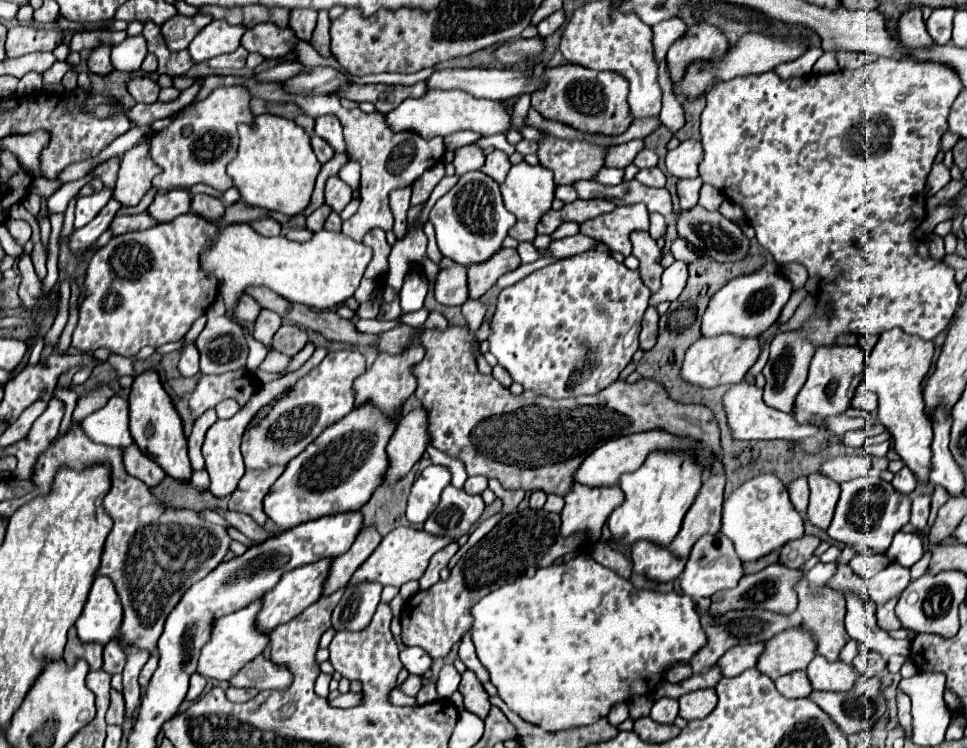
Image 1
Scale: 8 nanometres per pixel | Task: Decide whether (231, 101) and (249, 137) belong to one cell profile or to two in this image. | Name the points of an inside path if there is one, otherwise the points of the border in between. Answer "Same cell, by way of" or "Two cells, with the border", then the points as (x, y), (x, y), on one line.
Two cells, with the border (233, 187), (233, 180), (227, 173), (227, 167), (237, 156), (237, 149), (239, 148), (238, 128), (242, 124), (255, 127), (255, 116)

